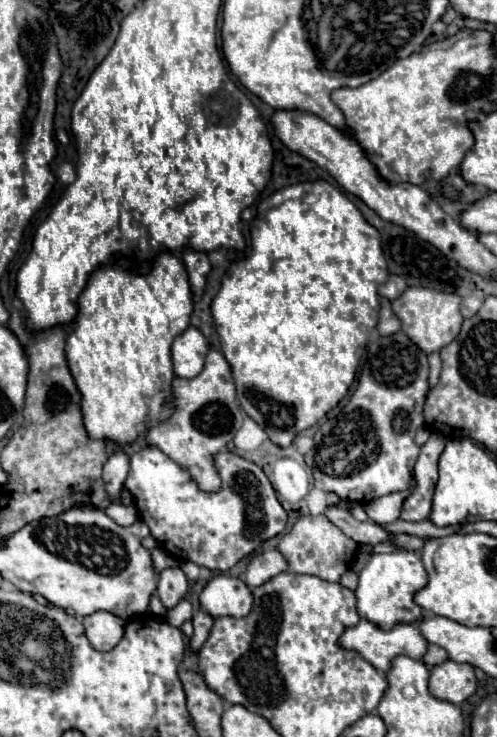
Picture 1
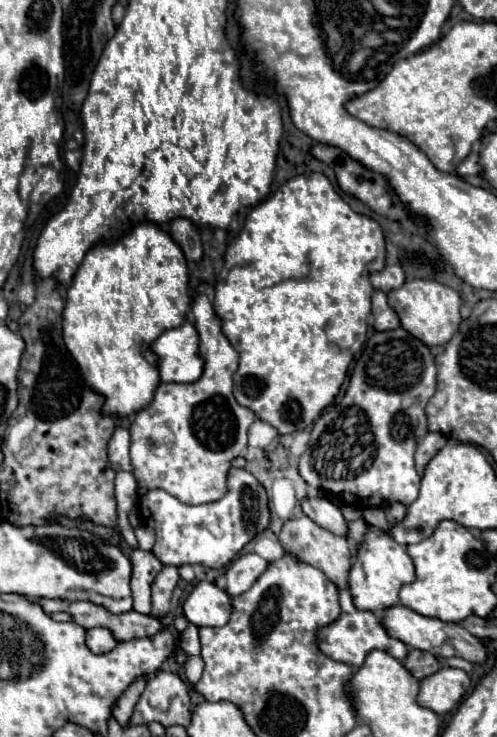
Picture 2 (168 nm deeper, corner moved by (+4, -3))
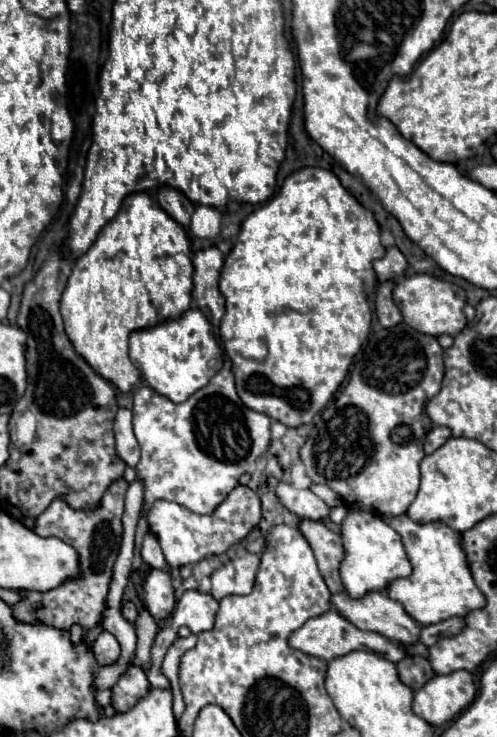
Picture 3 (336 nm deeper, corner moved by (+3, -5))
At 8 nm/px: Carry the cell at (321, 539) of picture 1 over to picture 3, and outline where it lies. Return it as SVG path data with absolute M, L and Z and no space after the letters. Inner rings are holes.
M301 521L299 525L301 533L305 535L305 539L309 541L317 565L319 565L319 573L325 579L327 587L331 593L339 593L343 591L343 583L339 577L339 563L343 559L343 541L341 535L335 533L333 529L329 529L325 523L321 521Z

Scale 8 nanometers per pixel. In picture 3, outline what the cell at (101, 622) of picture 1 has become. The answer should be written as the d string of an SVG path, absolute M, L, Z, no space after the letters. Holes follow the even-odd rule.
M103 631L93 645L95 661L99 665L113 665L119 659L119 653L121 653L121 647L119 647L119 641L115 639L115 635L111 635L109 631Z

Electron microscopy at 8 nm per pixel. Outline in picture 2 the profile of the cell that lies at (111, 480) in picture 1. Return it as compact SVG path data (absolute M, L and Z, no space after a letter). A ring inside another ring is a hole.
M116 429L108 443L108 461L116 471L130 471L130 433L126 429Z

